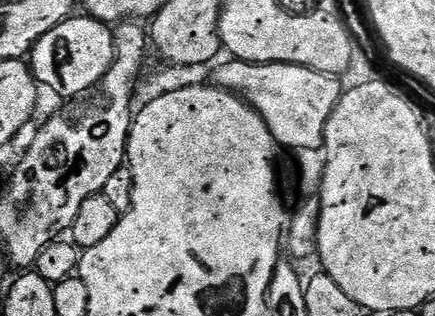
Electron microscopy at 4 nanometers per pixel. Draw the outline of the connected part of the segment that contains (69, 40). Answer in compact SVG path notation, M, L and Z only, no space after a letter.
M73 16L58 24L58 28L50 28L50 32L38 40L30 55L30 65L43 89L45 86L64 98L76 98L87 90L95 91L115 59L113 27L97 18Z

